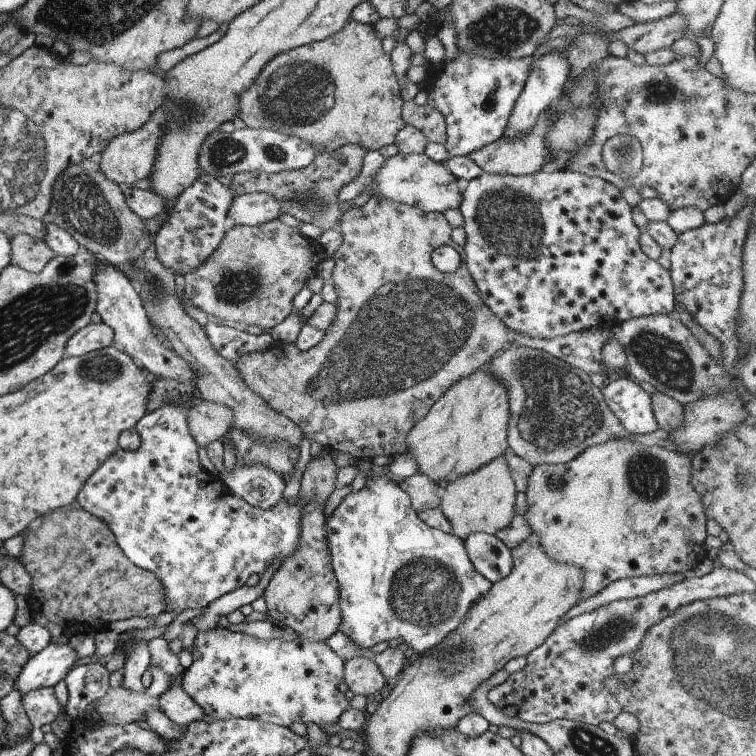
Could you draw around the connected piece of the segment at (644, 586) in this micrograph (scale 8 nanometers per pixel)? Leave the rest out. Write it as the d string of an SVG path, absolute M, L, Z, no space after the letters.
M662 573L661 575L642 575L612 581L598 594L587 598L585 601L577 602L576 605L564 613L560 621L568 620L570 617L582 613L589 613L612 601L633 599L652 591L659 591L672 586L674 583L679 583L685 576L686 574L681 573Z

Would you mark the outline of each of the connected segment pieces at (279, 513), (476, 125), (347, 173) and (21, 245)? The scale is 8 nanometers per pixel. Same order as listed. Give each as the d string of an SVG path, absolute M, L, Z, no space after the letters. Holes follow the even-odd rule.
M196 395L194 398L191 398L191 403L188 405L183 403L166 403L160 408L146 412L134 425L139 426L139 449L135 451L121 451L117 449L116 452L113 452L113 455L109 456L87 478L87 481L83 484L81 490L77 492L77 496L74 499L84 512L91 514L94 518L100 519L109 528L118 548L135 567L147 570L154 575L154 578L160 583L164 610L175 612L176 615L186 609L197 610L197 608L206 608L211 602L217 600L217 598L243 587L246 580L252 574L256 574L258 577L263 575L263 572L274 559L280 559L280 562L283 563L289 556L292 556L300 542L300 523L304 512L304 502L299 498L299 494L291 502L281 498L269 509L259 509L250 506L242 499L231 495L218 476L212 476L199 465L197 455L198 445L193 441L187 425L188 412L197 404L198 400L199 398Z
M458 50L458 56L447 63L445 58L437 65L427 64L426 78L419 89L427 93L427 104L442 114L446 127L443 144L447 158L468 156L473 150L484 148L501 138L511 110L522 92L531 70L527 59L489 59L467 55Z
M345 144L332 152L319 153L314 156L314 160L303 169L291 171L280 171L267 175L261 172L241 172L231 177L229 188L234 196L239 194L245 195L248 193L268 193L276 200L279 200L282 212L295 217L301 223L310 223L323 231L333 229L339 222L341 216L338 212L338 201L335 192L331 193L330 187L334 185L341 188L347 185L357 177L362 168L362 161L367 150L357 144ZM317 186L328 186L323 194L325 196L316 196ZM329 192L329 194L327 194Z
M17 234L9 240L9 265L21 268L29 273L40 272L54 253L41 239L33 239L25 234Z

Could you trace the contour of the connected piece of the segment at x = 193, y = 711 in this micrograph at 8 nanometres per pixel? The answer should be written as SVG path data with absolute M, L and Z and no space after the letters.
M181 676L173 678L174 684L170 690L158 698L160 712L180 727L203 719L205 716L203 710L197 707L197 704L194 704L191 698L188 698L188 695L180 688Z

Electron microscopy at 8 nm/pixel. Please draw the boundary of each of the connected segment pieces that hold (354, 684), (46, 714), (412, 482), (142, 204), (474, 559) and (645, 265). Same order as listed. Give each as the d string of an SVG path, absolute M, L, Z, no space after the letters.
M354 657L344 661L343 682L353 695L367 697L379 691L386 683L371 659Z
M51 687L28 691L20 696L20 704L32 728L28 737L34 746L43 741L44 734L40 731L40 726L66 716L63 708L56 702Z
M419 473L409 478L403 478L398 484L402 492L410 499L410 506L417 514L426 509L439 507L440 489L435 481Z
M122 187L122 196L125 200L125 205L144 222L156 218L159 214L163 214L166 210L166 202L154 191L149 188L147 190L139 190L135 187Z
M472 533L463 544L474 570L491 585L510 574L510 550L494 535Z
M567 168L556 172L537 171L527 175L493 175L482 172L480 176L462 184L461 199L457 210L462 215L462 228L465 234L465 245L462 247L464 265L478 289L481 301L508 330L527 337L551 340L551 338L567 336L570 332L589 330L589 328L605 326L609 330L619 323L640 316L673 313L674 296L669 271L661 267L657 260L641 252L639 248L641 230L636 228L633 222L632 208L621 197L620 189L606 180L583 173L574 173Z

